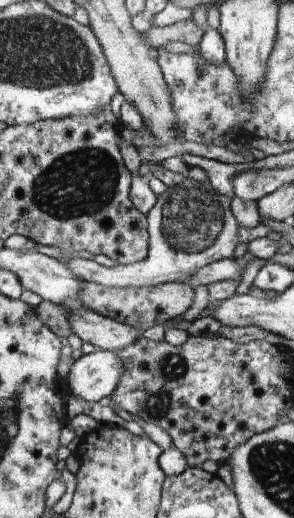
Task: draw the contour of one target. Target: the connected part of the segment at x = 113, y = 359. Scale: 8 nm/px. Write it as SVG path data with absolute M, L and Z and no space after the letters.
M101 348L79 357L70 369L67 382L76 397L95 403L113 394L123 371L123 361L117 353Z

